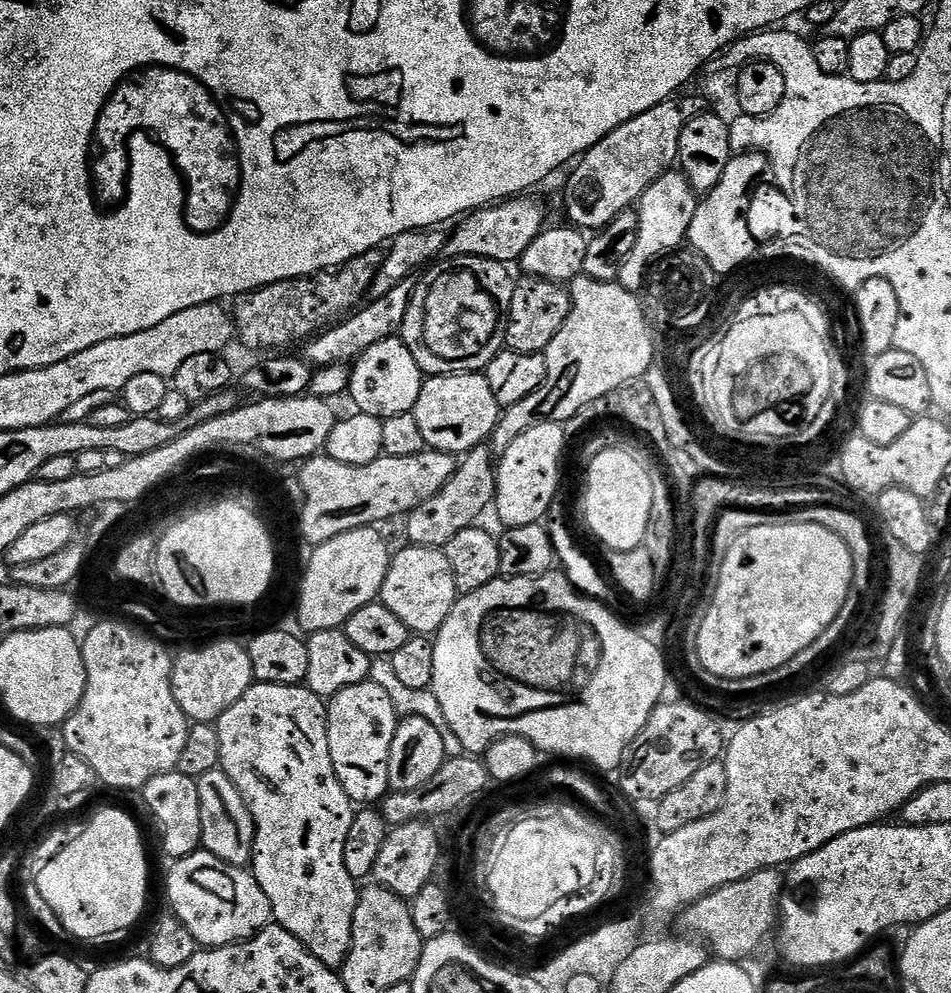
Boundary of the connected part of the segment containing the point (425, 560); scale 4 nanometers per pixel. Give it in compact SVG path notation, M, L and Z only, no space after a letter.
M407 547L391 557L378 600L406 622L409 633L435 634L446 622L458 599L454 570L450 570L450 562L440 548Z

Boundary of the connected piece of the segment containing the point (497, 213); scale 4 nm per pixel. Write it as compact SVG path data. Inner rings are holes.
M531 196L511 197L485 209L469 213L451 236L445 241L445 257L476 256L485 260L498 261L503 264L517 263L534 238L546 226L544 208Z

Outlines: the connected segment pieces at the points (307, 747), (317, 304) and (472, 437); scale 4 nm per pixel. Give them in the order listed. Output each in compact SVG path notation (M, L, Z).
M254 682L230 706L220 715L220 719L215 721L218 730L218 746L220 747L220 768L238 786L250 814L254 818L256 833L254 834L254 846L252 847L252 863L250 871L256 877L258 886L262 886L262 894L270 898L272 907L272 919L280 927L285 928L318 962L325 964L327 968L333 970L343 969L348 951L352 945L352 923L354 922L354 910L360 901L360 892L358 891L357 881L352 879L350 870L346 870L346 834L350 834L350 826L354 822L357 809L354 807L352 800L342 790L342 782L338 782L338 774L334 770L334 762L330 758L330 742L328 741L328 710L325 701L316 696L307 686L298 684L261 684Z
M372 248L341 268L318 272L315 276L274 282L265 288L245 292L235 301L236 309L233 307L230 312L238 340L248 348L280 348L283 344L303 341L319 333L333 322L347 317L365 299L363 296L371 293L372 283L384 265L384 258L385 253L380 248Z
M455 372L449 376L428 376L414 409L422 438L429 449L465 454L491 437L502 415L484 372Z

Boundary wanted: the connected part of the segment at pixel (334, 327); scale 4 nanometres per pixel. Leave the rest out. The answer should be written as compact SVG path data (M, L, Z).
M408 277L385 296L373 299L371 301L373 304L365 303L347 318L333 323L327 330L321 331L303 345L305 346L303 359L317 369L328 368L331 364L348 364L355 361L367 348L374 346L374 342L382 342L387 336L396 336L400 327L404 325L406 310L409 309L417 283L415 277Z

